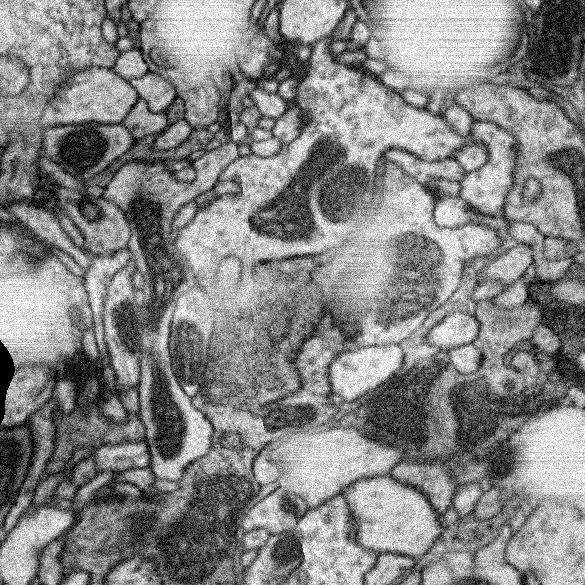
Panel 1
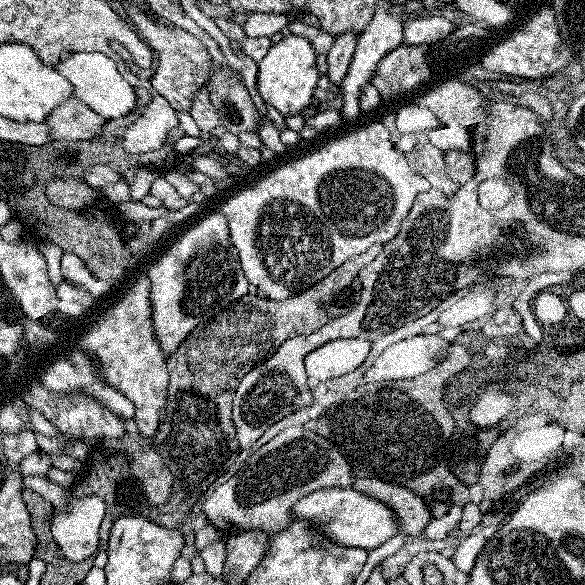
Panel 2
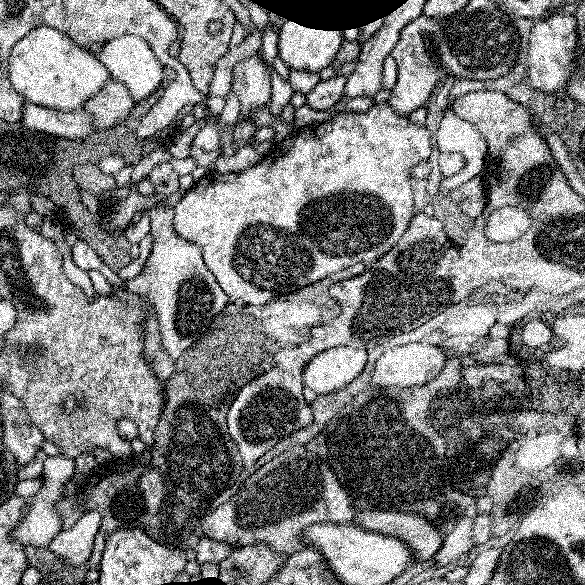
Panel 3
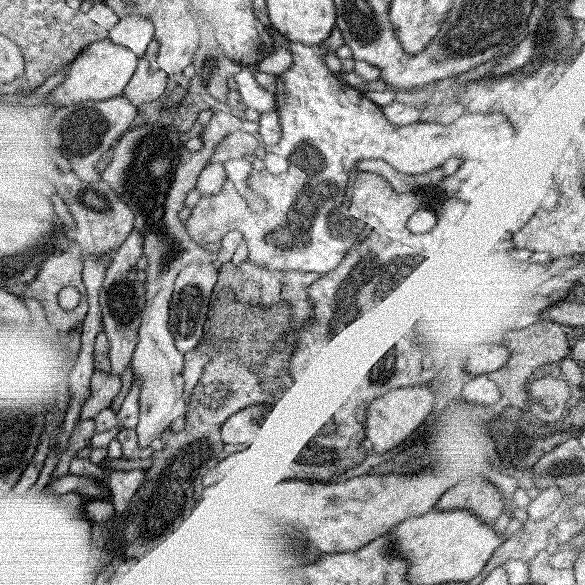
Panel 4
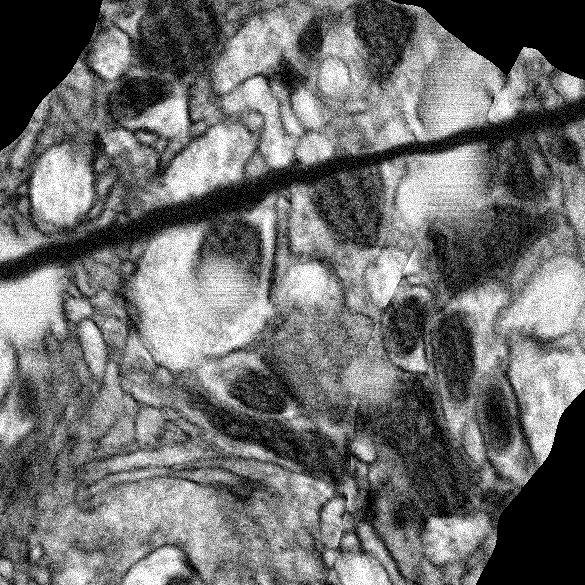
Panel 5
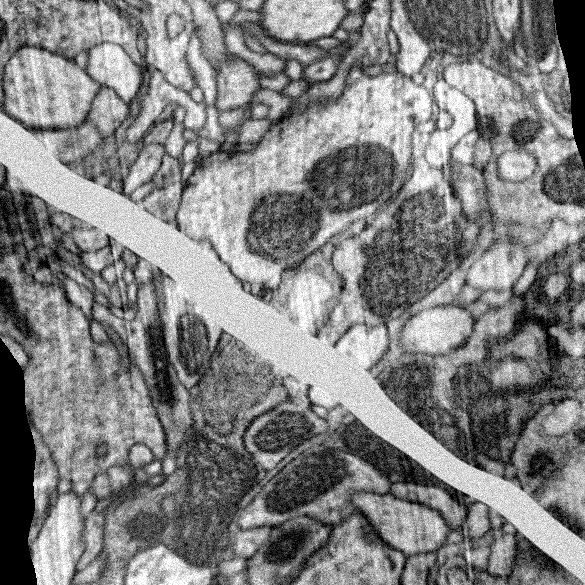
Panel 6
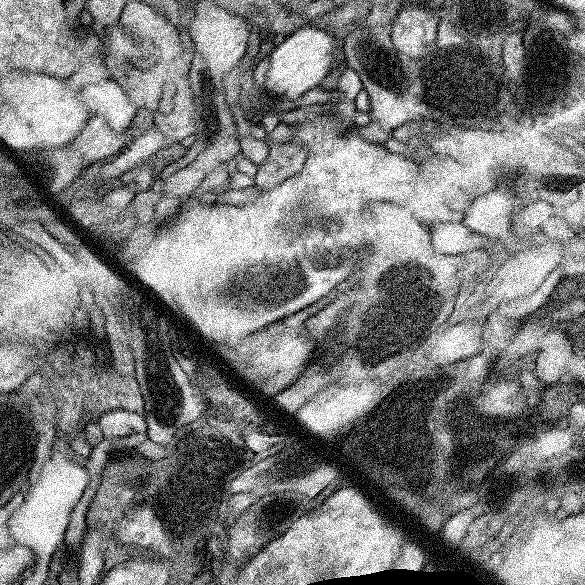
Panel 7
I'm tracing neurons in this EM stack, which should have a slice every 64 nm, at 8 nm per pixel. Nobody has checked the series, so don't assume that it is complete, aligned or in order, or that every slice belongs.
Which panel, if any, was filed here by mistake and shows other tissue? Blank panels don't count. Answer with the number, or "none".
none

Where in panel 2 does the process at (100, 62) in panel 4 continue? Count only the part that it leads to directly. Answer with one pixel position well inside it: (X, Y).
(15, 83)

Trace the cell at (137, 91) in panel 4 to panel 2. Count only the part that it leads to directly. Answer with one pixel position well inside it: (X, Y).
(77, 121)

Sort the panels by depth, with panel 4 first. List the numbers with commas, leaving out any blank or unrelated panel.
4, 1, 7, 5, 6, 3, 2

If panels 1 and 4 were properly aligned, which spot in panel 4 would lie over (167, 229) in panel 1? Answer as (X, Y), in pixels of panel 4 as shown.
(171, 208)

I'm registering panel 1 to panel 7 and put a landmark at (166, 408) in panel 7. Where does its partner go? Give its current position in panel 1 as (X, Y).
(169, 435)

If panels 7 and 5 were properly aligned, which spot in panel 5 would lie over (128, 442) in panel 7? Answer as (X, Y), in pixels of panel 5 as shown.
(363, 490)

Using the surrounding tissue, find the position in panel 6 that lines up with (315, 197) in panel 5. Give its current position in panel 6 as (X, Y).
(384, 241)

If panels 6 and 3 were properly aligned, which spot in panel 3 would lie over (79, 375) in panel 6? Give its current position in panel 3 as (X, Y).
(68, 346)

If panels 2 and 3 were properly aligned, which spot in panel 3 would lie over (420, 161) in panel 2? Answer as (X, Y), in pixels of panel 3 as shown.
(425, 189)

